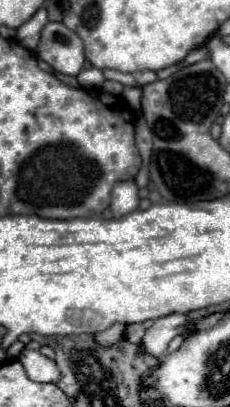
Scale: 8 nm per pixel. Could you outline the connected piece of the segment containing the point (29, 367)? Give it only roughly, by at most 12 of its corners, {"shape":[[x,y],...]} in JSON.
{"shape":[[25,347],[17,361],[29,379],[57,383],[55,361]]}

